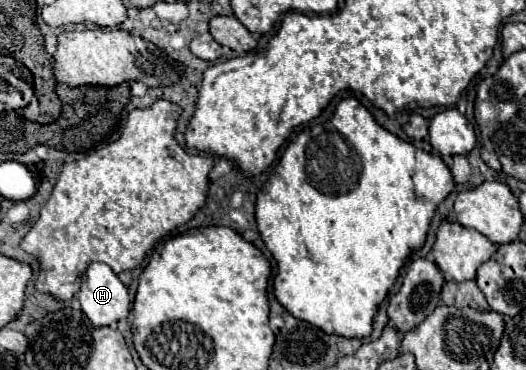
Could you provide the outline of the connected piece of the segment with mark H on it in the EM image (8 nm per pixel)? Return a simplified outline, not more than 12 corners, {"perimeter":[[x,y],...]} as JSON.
{"perimeter":[[88,266],[78,292],[96,328],[130,312],[130,296],[110,266]]}

